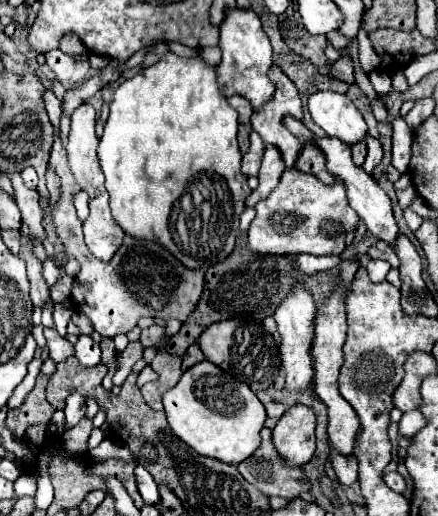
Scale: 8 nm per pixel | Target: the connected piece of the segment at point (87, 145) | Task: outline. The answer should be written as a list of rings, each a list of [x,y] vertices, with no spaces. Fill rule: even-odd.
[[[82,104],[72,114],[70,142],[66,146],[70,170],[76,176],[82,190],[96,194],[102,190],[104,174],[100,170],[100,160],[96,154],[98,136],[96,136],[96,110],[90,104]]]

